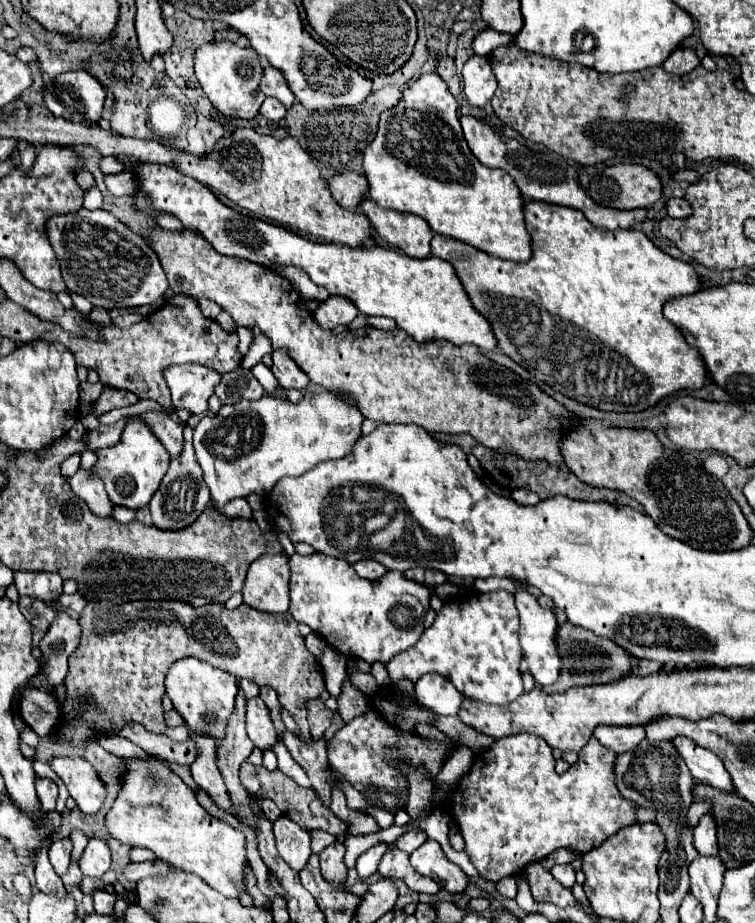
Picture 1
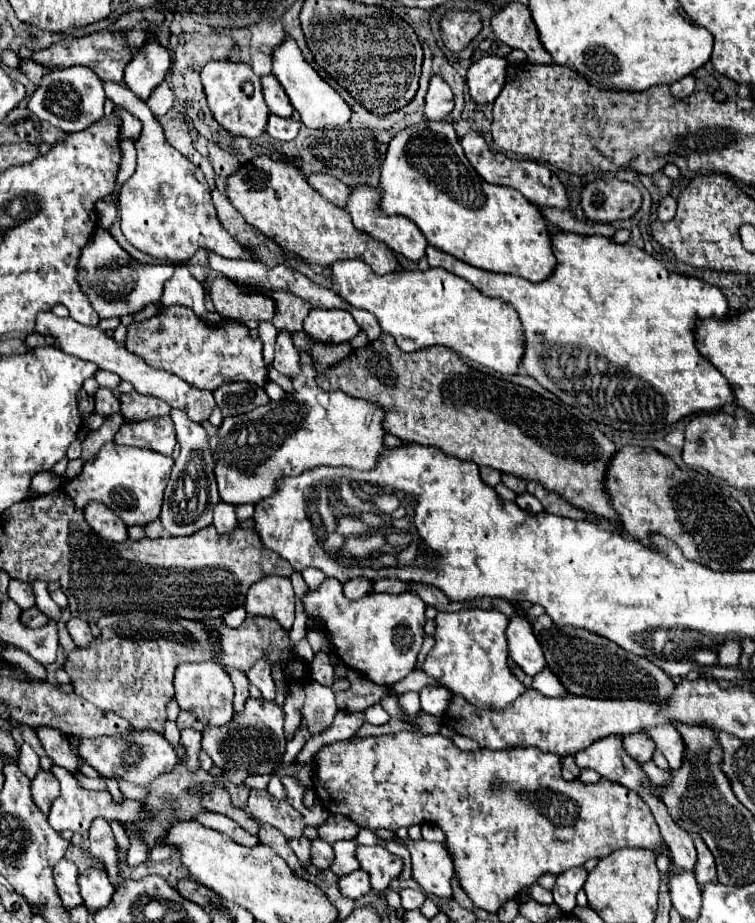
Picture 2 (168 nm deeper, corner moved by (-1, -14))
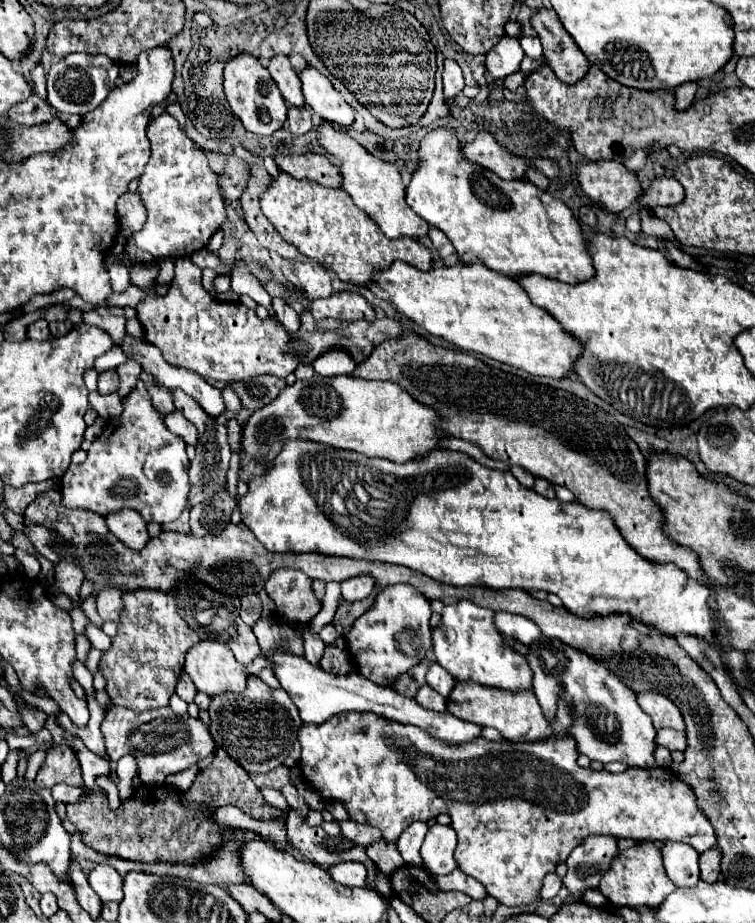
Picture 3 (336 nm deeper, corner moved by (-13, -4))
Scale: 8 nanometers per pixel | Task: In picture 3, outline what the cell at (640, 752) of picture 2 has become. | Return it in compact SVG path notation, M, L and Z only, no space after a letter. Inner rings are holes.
M660 729L656 735L656 743L674 751L674 749L686 749L686 735L684 733L676 733L674 729Z

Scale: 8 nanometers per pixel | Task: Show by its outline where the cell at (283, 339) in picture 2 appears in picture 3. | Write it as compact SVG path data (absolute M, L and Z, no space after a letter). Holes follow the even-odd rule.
M272 299L272 307L286 333L296 333L300 329L300 315L290 305L286 305L284 299Z

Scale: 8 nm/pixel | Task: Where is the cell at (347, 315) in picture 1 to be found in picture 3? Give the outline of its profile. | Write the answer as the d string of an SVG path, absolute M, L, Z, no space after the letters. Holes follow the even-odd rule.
M334 293L326 299L314 299L310 303L310 313L314 319L340 319L340 321L358 321L366 319L372 321L374 309L368 305L368 301L358 293Z

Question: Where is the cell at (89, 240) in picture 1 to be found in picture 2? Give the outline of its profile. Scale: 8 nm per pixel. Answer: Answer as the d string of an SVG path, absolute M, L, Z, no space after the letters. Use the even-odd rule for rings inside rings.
M96 229L88 245L82 249L78 265L78 283L84 293L88 293L90 303L100 317L122 317L144 309L148 303L158 303L162 287L166 279L172 277L172 273L174 265L140 265L116 243L116 239L108 231Z

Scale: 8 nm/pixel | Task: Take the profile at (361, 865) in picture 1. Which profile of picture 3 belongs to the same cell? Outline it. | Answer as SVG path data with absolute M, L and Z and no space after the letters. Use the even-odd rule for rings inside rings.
M340 863L328 869L328 873L332 875L334 881L338 881L340 885L346 887L366 887L366 867L362 863Z

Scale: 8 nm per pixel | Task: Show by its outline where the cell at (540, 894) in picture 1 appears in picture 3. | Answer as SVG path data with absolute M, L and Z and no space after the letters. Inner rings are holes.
M548 873L544 877L544 881L542 881L542 887L540 887L540 899L548 901L548 899L556 897L560 887L562 887L562 879L556 873Z

